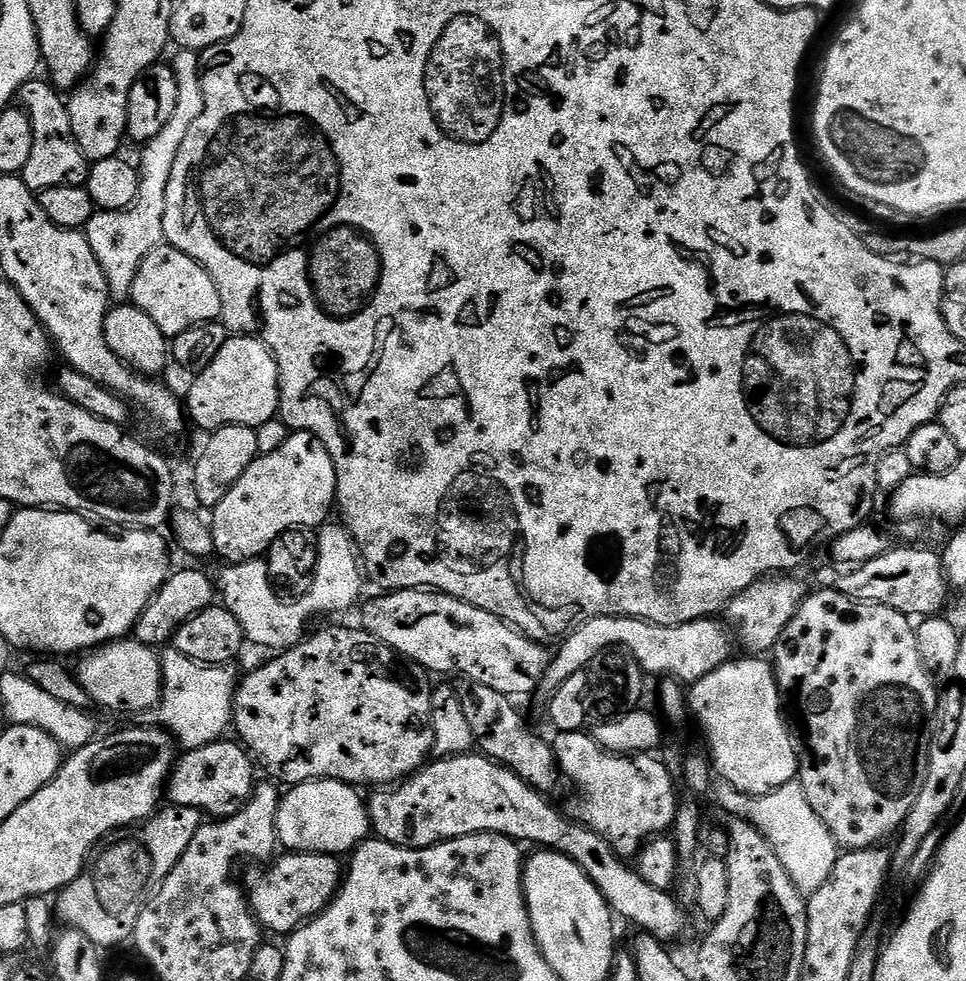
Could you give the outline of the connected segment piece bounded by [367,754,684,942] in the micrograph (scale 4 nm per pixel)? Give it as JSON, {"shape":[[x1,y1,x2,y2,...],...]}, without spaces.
{"shape":[[465,754,462,756,446,756,443,758,433,759,431,762,425,763,423,767,412,773,411,776,407,777,403,782,397,783,395,786,385,787,383,790,376,790,376,792,367,801,368,805,368,819,370,821,370,828,373,833,379,839,390,842,394,846,402,846,403,848,429,848,435,844,444,844,448,840,457,840,463,836,473,836,479,832,493,832,499,836,508,836,511,840,517,842,523,842,525,845,536,844,532,846,539,846,544,850,551,850,554,852,562,852,564,855,569,856,576,865,584,871,587,876,594,882,596,889,604,895,604,901,608,903,608,907,612,909,613,913,617,917,620,916,624,920,629,920,632,924,637,924,640,927,639,931,641,933,647,934,649,936,656,937,657,940,661,942,669,942,668,940,676,940,684,932,684,912,682,909,676,905,676,900,672,897,673,893,671,891,663,892,658,890,658,886,650,886,650,882,646,882,640,877,639,871,627,868,625,861,621,857,616,855,615,850,611,848,606,841,598,834,594,834,591,830,584,824,581,824,579,820,573,820,571,815,559,812,554,805,551,804,551,799,545,798,541,793,537,792,535,788,531,788,526,782,522,782,522,778,518,778,518,774,514,774,504,765,496,763,496,761,491,760,489,756,483,754]]}

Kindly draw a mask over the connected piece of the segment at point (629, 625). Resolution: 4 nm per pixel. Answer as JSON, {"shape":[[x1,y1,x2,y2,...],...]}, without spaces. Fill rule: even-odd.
{"shape":[[595,616,581,620,559,641,560,649,549,659,548,669,540,680,539,695,545,698,555,696,566,678,574,678,574,674,585,671,591,660,609,650,623,650,633,656,641,673,648,675,649,672,655,678,679,680,685,686,697,684,706,678,706,674,728,663,734,652,733,641,725,625,716,622,715,619,705,618,678,626,662,626,629,616]]}

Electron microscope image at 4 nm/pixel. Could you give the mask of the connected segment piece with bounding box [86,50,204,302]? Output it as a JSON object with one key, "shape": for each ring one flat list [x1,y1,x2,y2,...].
{"shape":[[180,50,175,54,177,56,170,60,170,67,176,76,178,102,174,106,174,114,170,114,170,122,166,122,155,138,143,145,144,153,138,163,140,189,136,200,120,212,93,211,86,226,90,250,94,258,98,258,98,266,102,266,102,274,106,274,109,297,116,302,124,302,131,297,138,266,142,266,146,254,150,254,152,248,159,248,164,240,164,207,170,170,174,170,174,158,178,158,178,150,190,126,198,122,198,114,202,114,204,109,199,55,192,50]]}

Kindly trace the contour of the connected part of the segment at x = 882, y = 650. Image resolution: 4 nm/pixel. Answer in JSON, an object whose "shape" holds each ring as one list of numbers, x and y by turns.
{"shape":[[816,590,802,602,798,614,790,618,790,622,780,632,774,649,774,671,776,685,785,697,792,699,800,720,804,723,804,740,808,745,798,752,798,782,806,794,806,802,814,806,814,814,826,822,830,834,841,849,871,848,884,842,884,839,897,830,903,829,904,819,910,814,910,806,914,806,914,798,922,786,924,764,928,761,926,745,930,735,930,717,935,713,938,699,938,688,935,688,933,677,924,669,916,646,914,624,898,610,881,604,867,604,861,600,851,600,835,590]]}

